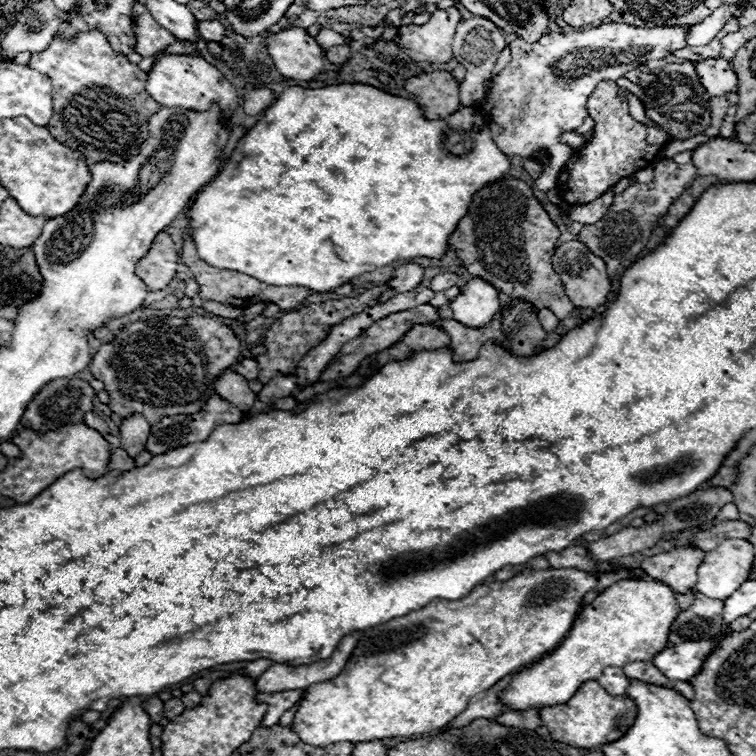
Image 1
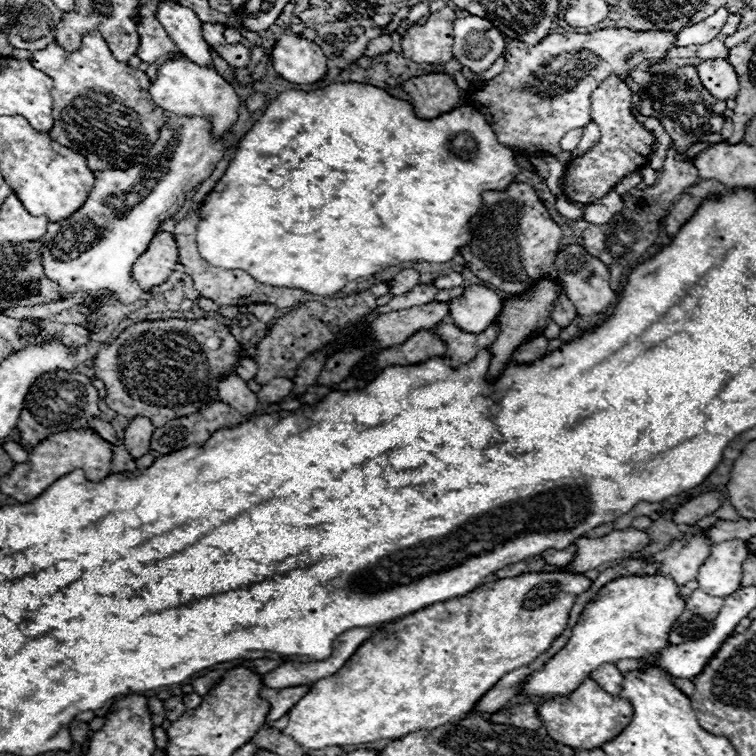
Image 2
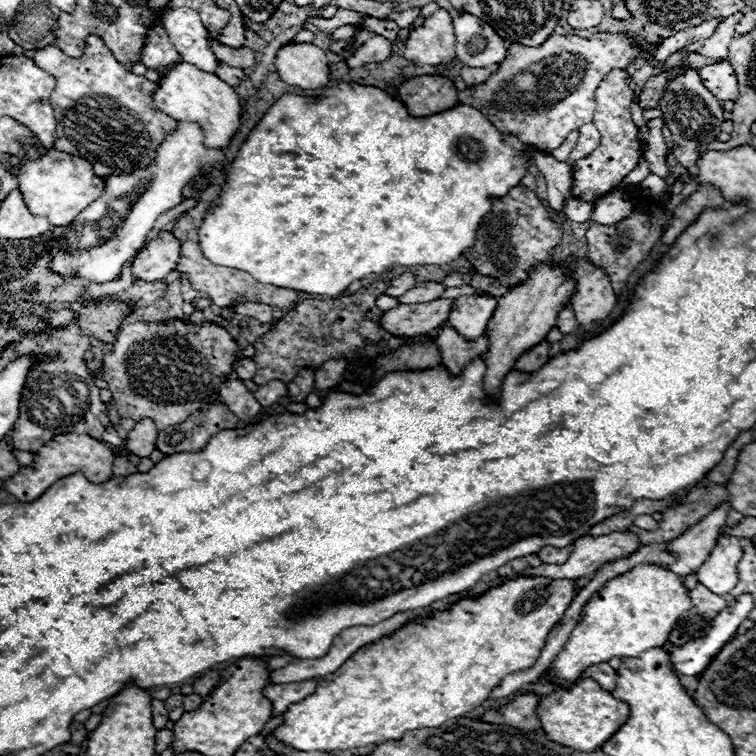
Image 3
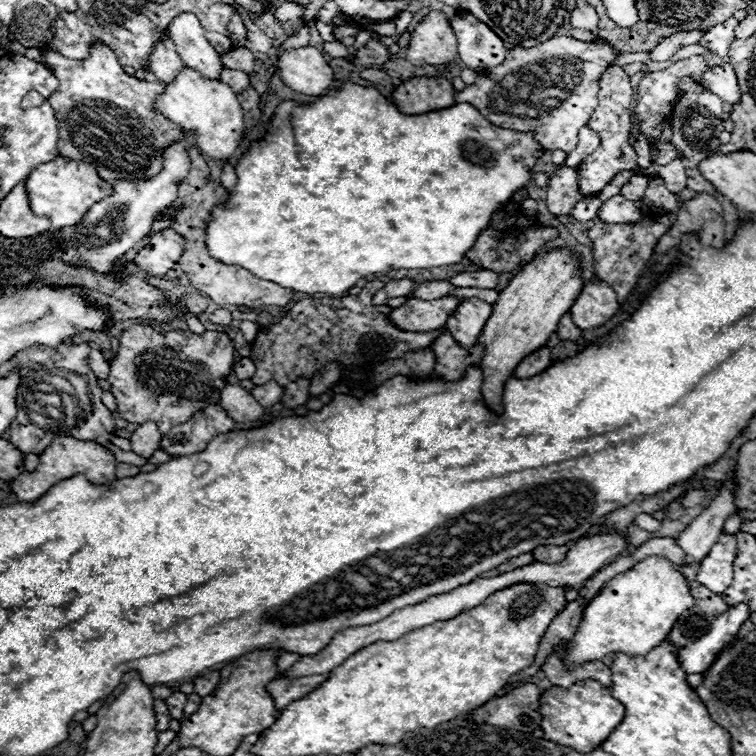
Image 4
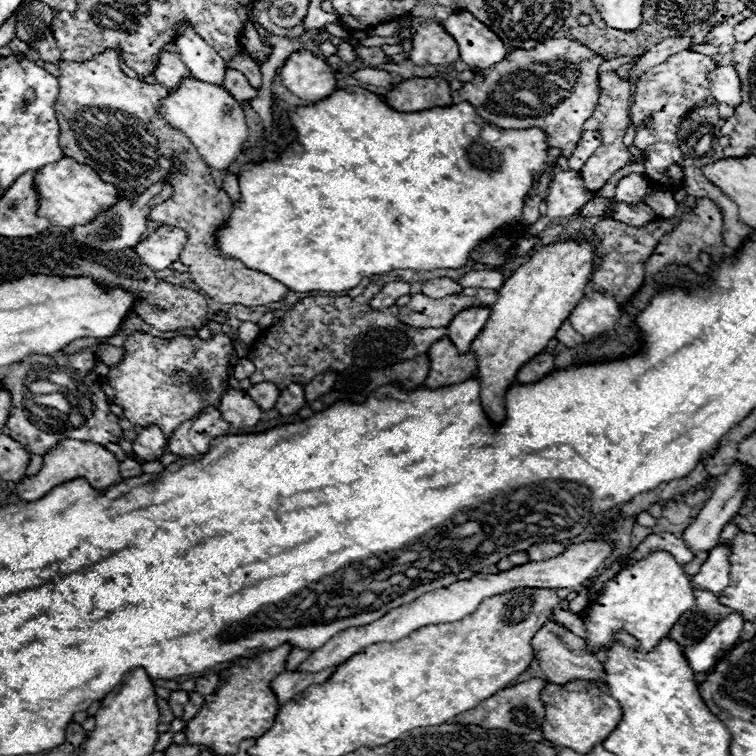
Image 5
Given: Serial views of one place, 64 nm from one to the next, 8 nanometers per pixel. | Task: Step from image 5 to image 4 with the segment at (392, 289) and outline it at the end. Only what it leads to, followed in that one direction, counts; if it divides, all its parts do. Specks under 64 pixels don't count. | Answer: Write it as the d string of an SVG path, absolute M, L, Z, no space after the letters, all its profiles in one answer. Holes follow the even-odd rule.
M408 278L388 282L380 292L376 292L376 296L374 296L372 304L382 306L382 304L386 304L390 298L396 298L396 296L408 296L408 294L412 292L412 286L414 286L414 282L412 282L412 280L408 280Z

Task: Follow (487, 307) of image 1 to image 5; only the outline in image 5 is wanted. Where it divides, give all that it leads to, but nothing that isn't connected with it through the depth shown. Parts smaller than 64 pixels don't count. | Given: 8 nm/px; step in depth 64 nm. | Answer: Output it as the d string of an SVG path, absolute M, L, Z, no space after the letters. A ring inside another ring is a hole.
M468 308L452 318L448 326L448 338L458 348L458 352L470 350L472 340L484 328L488 316L490 316L490 308Z

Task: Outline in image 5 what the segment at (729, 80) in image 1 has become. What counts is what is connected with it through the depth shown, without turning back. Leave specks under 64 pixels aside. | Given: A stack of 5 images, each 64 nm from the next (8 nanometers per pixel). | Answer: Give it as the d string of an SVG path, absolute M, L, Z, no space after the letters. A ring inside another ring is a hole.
M720 66L708 74L710 92L718 102L724 102L732 108L740 106L742 102L742 84L738 80L738 72L732 66Z

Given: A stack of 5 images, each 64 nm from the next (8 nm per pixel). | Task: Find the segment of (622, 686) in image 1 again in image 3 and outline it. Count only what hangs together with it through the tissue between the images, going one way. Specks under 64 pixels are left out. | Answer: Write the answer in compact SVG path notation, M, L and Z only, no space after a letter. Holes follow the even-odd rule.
M596 664L588 668L588 672L584 672L584 678L596 680L608 692L612 692L616 686L616 670L612 670L610 664Z

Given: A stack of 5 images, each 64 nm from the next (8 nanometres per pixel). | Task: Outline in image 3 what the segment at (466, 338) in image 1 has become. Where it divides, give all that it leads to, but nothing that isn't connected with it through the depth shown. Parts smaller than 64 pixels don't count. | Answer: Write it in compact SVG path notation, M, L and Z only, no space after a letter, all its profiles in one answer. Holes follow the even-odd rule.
M450 326L440 328L434 340L436 346L440 348L440 356L442 356L440 364L448 370L450 376L458 376L466 364L480 358L488 350L486 334L474 342L468 342L462 336L458 336Z

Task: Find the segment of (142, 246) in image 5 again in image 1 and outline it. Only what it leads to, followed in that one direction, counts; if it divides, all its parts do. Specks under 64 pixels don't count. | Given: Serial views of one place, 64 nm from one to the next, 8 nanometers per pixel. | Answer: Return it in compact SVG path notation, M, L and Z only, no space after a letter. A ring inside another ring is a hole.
M160 232L134 272L148 290L162 290L174 278L178 262L180 258L170 234Z

